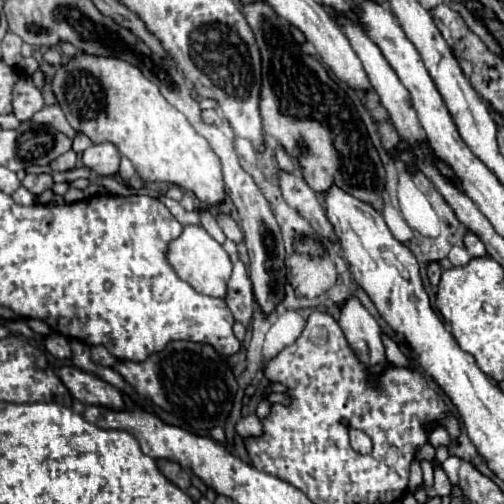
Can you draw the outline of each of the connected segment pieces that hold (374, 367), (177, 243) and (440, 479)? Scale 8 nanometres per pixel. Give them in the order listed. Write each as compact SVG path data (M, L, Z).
M350 297L342 309L338 319L348 343L358 353L360 361L368 365L370 379L374 383L380 369L386 365L384 345L380 341L380 327L376 319L368 313L368 309L358 301L358 297Z
M188 225L184 227L182 235L174 239L168 247L168 261L174 267L176 275L190 283L198 293L210 295L210 297L225 298L227 283L230 279L233 264L228 263L228 254L220 243L216 243L204 227L200 225Z
M442 467L434 469L434 487L432 487L432 495L450 495L452 483L448 481L446 473L442 471Z

